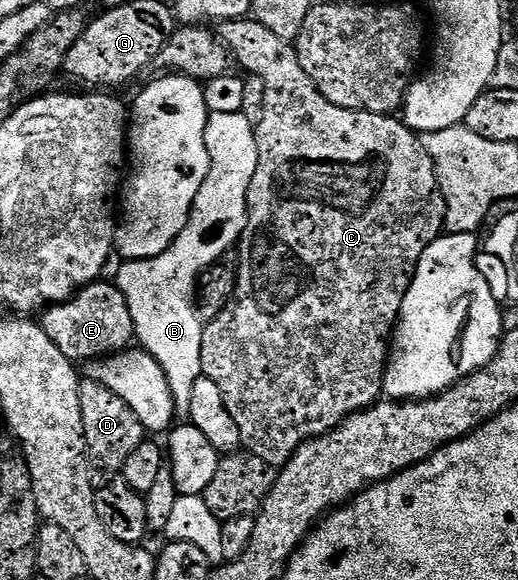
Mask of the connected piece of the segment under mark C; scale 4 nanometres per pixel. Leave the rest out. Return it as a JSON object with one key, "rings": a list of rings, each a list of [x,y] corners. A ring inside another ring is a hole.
{"rings":[[[244,18],[242,20],[220,20],[217,24],[217,35],[223,44],[230,50],[234,61],[248,68],[246,71],[252,76],[259,76],[265,82],[265,114],[255,125],[255,137],[257,138],[257,154],[259,161],[257,162],[257,170],[253,174],[253,181],[250,182],[249,190],[247,191],[247,224],[243,228],[243,232],[239,236],[237,245],[237,255],[239,257],[239,273],[237,274],[237,286],[235,287],[235,299],[225,306],[225,310],[221,310],[221,314],[217,314],[217,318],[206,321],[203,329],[203,341],[201,342],[201,370],[203,375],[209,378],[209,382],[217,382],[217,386],[221,386],[221,394],[225,397],[225,406],[229,409],[229,414],[233,414],[233,422],[237,422],[237,430],[241,430],[241,438],[243,439],[242,447],[248,452],[257,454],[257,458],[265,458],[265,462],[269,462],[271,467],[278,470],[283,465],[289,462],[292,452],[302,446],[307,440],[312,440],[318,436],[324,436],[327,432],[341,424],[345,417],[352,416],[353,413],[359,412],[363,408],[369,408],[383,396],[383,372],[387,369],[387,358],[393,333],[396,324],[399,323],[399,311],[401,310],[401,302],[405,298],[405,294],[411,285],[413,274],[419,265],[421,254],[425,254],[425,250],[431,245],[437,237],[444,235],[446,222],[446,200],[443,197],[442,190],[439,188],[438,176],[434,172],[434,163],[431,161],[429,154],[422,146],[420,137],[412,132],[402,119],[396,118],[394,115],[382,116],[381,114],[373,114],[372,112],[354,112],[348,108],[338,108],[333,102],[329,102],[329,98],[325,98],[325,94],[321,94],[321,90],[317,90],[317,86],[309,78],[309,74],[305,74],[305,70],[299,61],[298,47],[292,41],[280,38],[279,35],[273,34],[273,30],[261,26],[261,22],[257,22],[254,18]]]}

